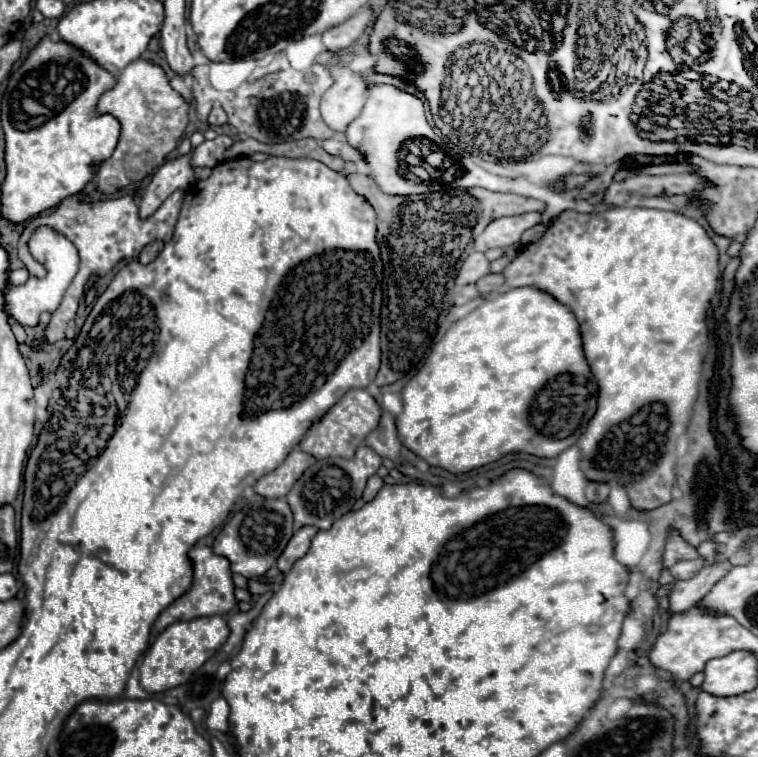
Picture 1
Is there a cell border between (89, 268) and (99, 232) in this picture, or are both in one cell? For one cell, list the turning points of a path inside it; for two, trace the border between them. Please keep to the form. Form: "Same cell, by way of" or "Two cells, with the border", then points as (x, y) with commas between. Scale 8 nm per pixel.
Same cell, by way of (95, 250)

